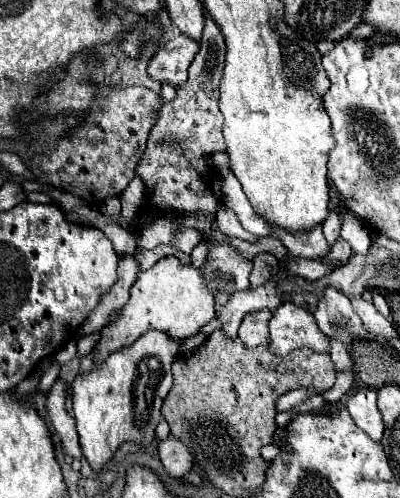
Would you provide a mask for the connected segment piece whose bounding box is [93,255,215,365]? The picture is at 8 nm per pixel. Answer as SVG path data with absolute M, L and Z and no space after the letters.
M175 255L163 257L151 269L143 271L137 277L131 289L131 297L127 305L121 309L119 319L101 331L101 339L97 343L97 357L93 361L95 365L99 365L103 357L125 345L131 345L135 339L139 339L143 333L151 329L169 331L169 335L175 335L179 339L193 337L213 317L215 297L213 293L209 293L201 269L193 265L183 265Z

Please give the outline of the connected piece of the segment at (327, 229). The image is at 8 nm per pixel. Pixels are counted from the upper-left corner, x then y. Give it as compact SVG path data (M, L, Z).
M331 211L323 223L323 235L329 241L329 245L333 245L333 241L339 237L339 231L341 231L341 217L335 211Z

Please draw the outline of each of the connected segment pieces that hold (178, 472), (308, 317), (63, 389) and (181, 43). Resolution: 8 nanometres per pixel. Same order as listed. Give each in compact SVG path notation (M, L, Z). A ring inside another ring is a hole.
M169 435L167 439L163 439L159 443L159 457L161 457L167 473L175 479L183 477L191 469L191 463L193 463L189 449L173 435Z
M283 303L273 311L269 321L271 351L285 357L291 349L309 347L313 351L329 351L327 337L319 331L315 317L295 303Z
M57 379L53 383L53 387L49 389L49 395L47 395L47 413L49 413L49 419L55 427L55 431L61 437L65 453L73 455L75 459L81 459L83 453L79 447L79 435L75 429L75 419L71 417L67 405L65 405L65 399L67 399L67 381Z
M179 35L171 41L167 41L149 61L147 73L153 81L159 83L171 83L173 87L179 87L187 81L187 69L193 61L193 57L199 51L199 43L191 37Z

